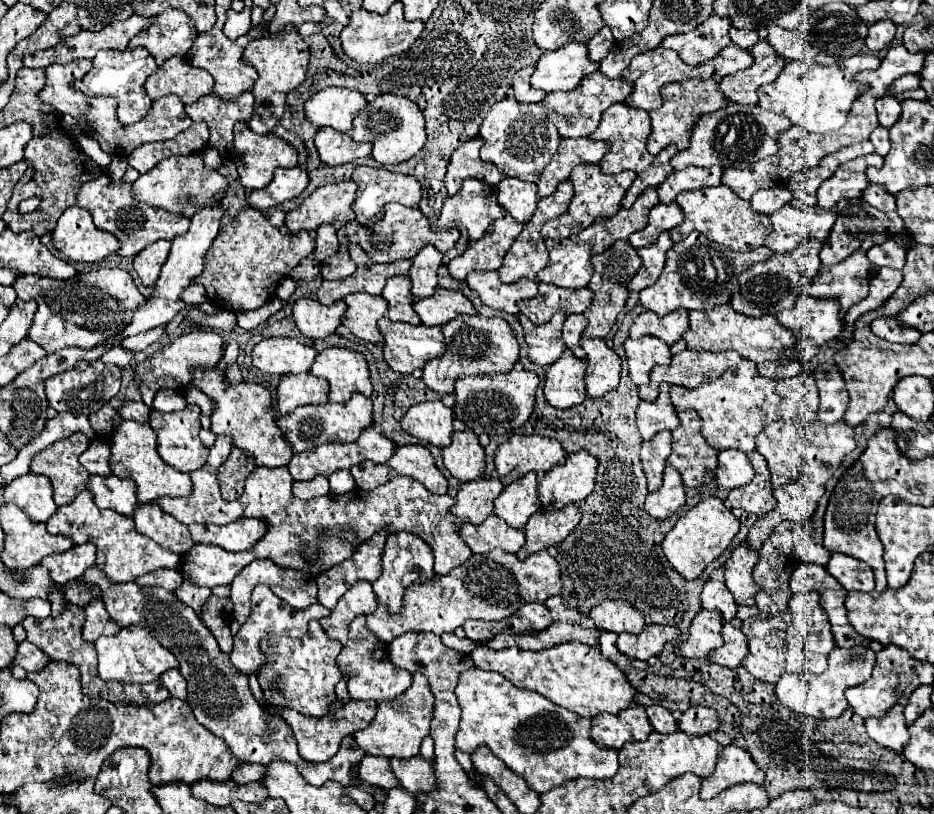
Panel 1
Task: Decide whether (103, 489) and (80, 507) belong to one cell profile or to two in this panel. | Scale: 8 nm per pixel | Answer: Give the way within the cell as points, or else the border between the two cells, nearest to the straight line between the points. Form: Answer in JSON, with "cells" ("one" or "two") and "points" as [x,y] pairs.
{"cells":"two","points":[[87,490],[92,494],[98,509],[111,509],[116,511],[116,513],[120,513],[120,515],[133,518]]}

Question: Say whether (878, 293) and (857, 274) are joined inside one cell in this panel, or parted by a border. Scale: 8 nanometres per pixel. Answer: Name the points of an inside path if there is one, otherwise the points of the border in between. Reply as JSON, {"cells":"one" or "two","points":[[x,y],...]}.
{"cells":"two","points":[[847,327],[846,313],[854,305],[868,297],[870,281],[875,277],[878,269]]}

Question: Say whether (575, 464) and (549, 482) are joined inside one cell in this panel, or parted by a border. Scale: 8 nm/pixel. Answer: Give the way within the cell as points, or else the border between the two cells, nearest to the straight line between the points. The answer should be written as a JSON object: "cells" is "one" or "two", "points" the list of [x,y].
{"cells":"one","points":[[562,471]]}

